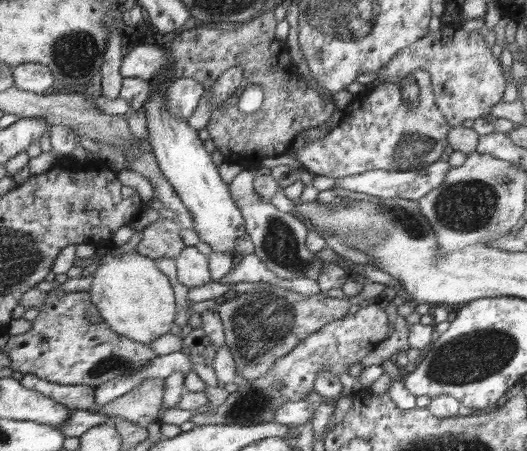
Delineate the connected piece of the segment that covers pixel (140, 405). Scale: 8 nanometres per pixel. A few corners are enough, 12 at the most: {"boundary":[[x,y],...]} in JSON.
{"boundary":[[148,378],[90,411],[147,427],[162,414],[164,378]]}

